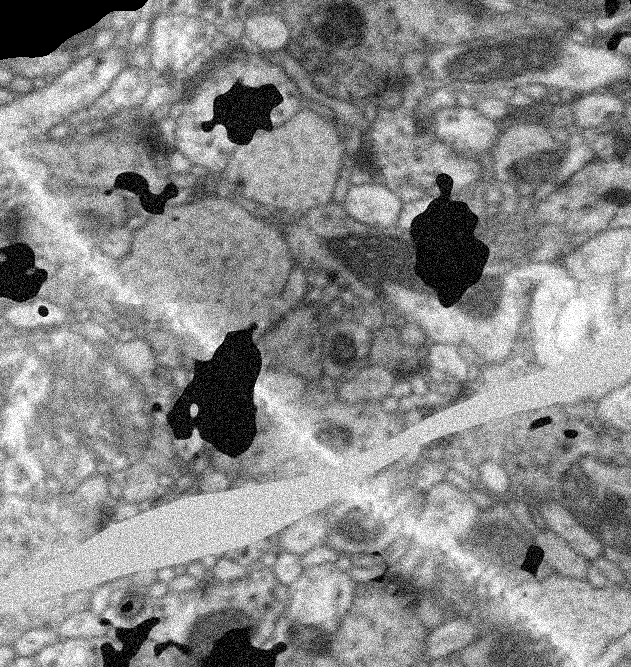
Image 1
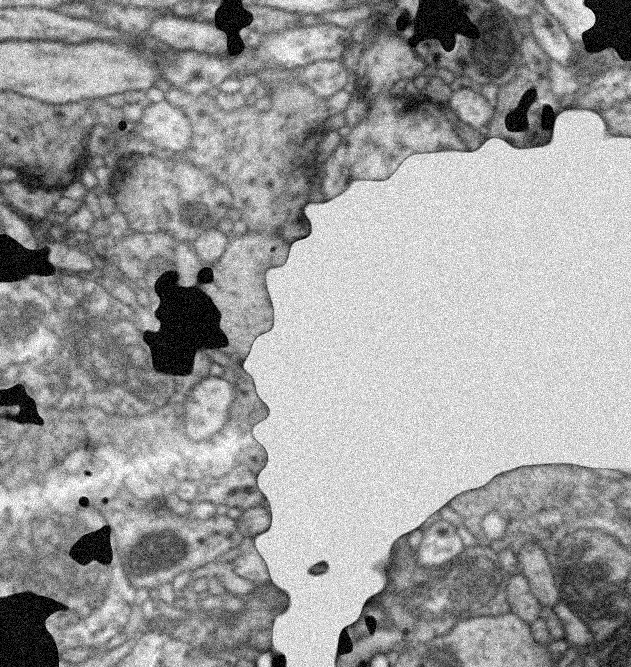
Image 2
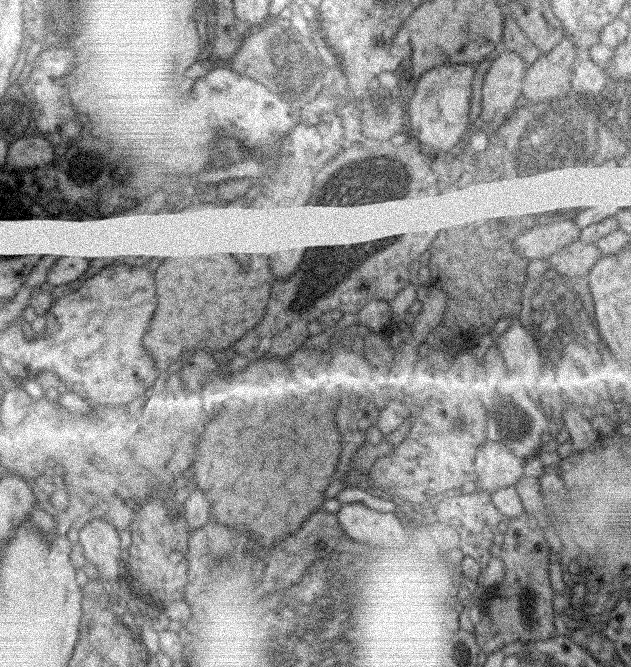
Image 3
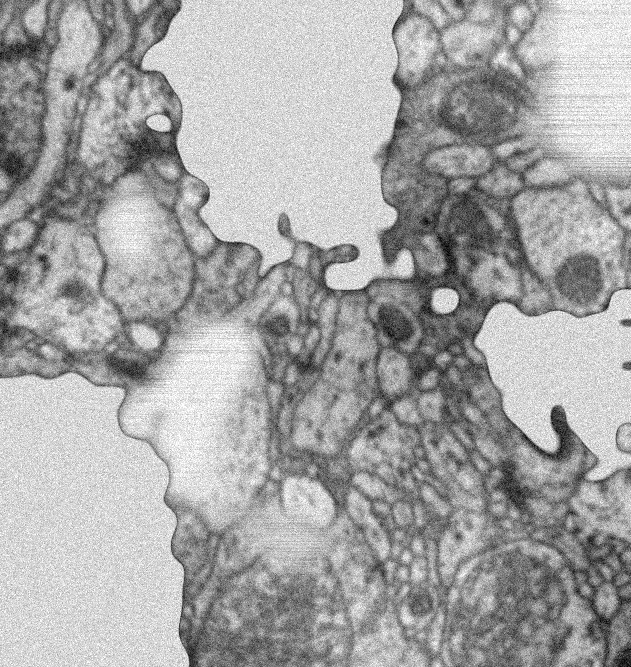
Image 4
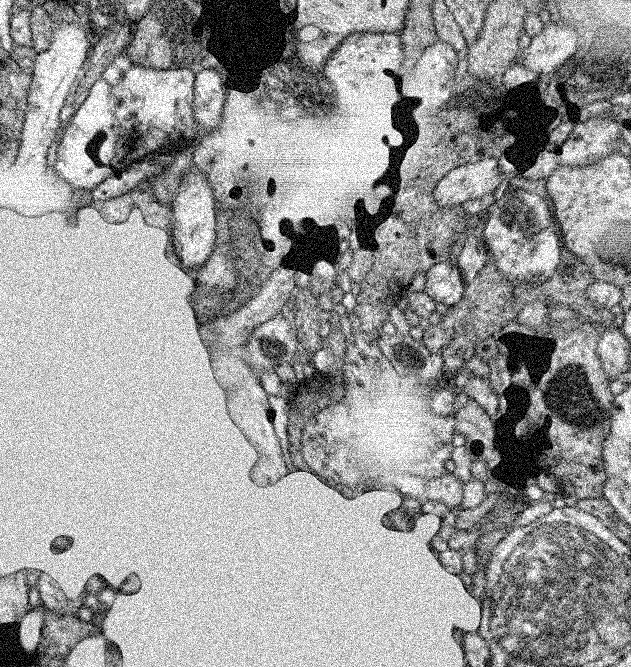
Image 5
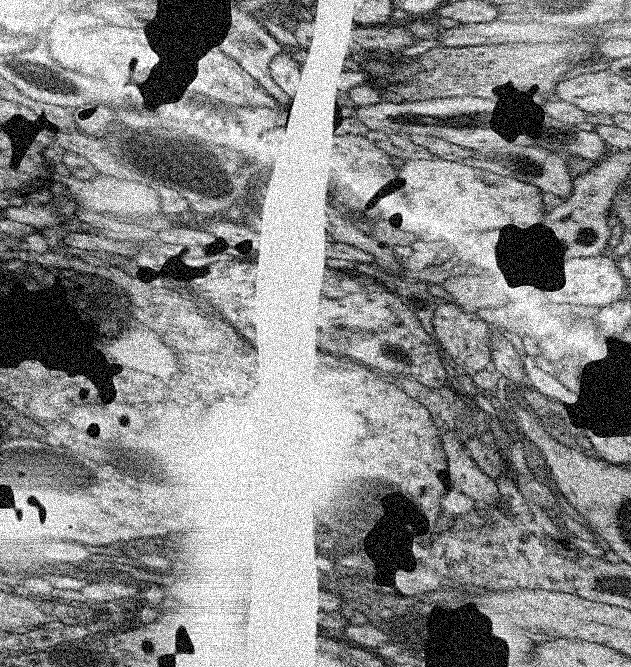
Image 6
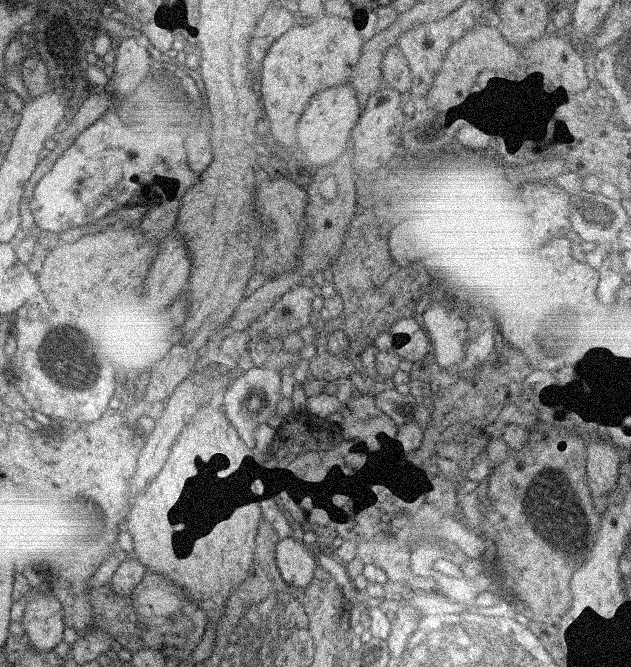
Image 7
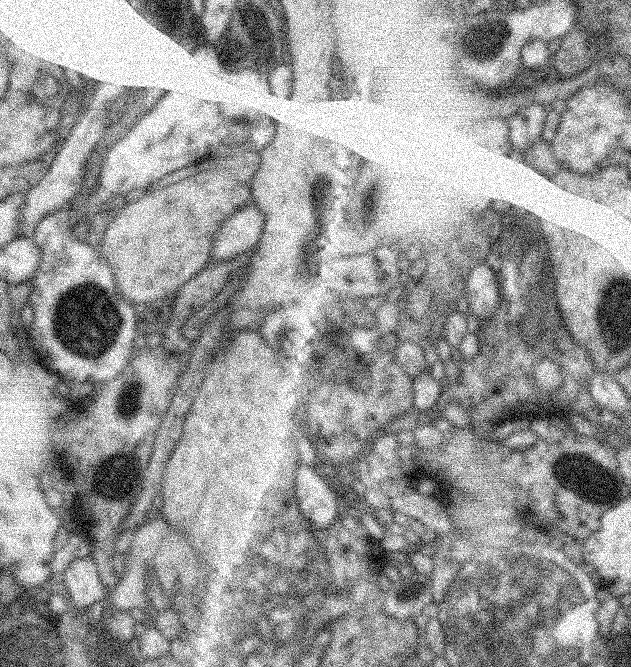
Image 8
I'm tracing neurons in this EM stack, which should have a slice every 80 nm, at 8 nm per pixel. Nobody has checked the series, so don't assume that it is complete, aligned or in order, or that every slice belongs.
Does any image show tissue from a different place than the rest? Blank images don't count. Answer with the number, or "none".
6

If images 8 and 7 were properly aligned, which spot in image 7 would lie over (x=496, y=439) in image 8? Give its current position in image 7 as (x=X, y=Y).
(x=475, y=464)

